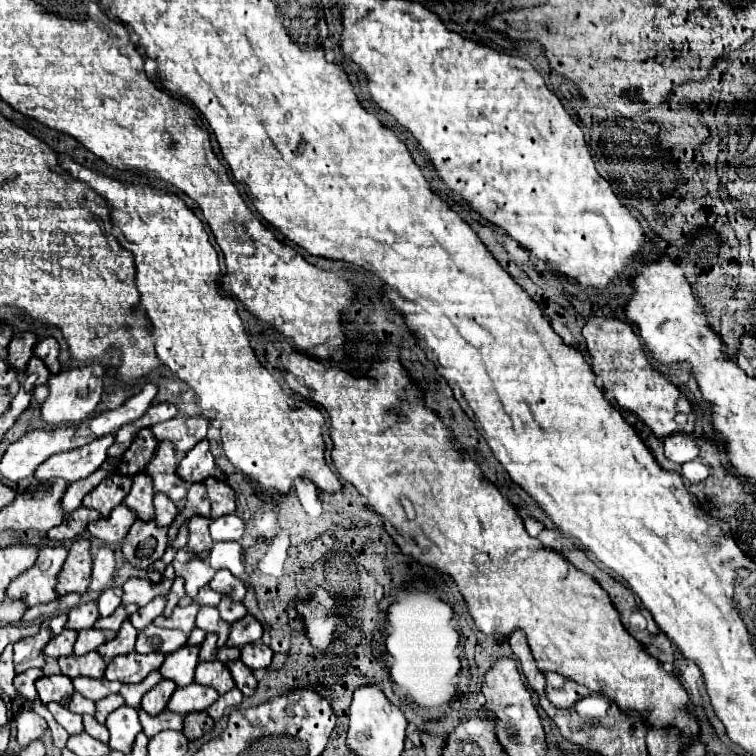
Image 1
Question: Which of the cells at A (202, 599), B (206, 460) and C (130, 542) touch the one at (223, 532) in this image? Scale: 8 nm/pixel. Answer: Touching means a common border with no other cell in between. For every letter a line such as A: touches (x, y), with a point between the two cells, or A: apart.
A: apart
B: apart
C: apart

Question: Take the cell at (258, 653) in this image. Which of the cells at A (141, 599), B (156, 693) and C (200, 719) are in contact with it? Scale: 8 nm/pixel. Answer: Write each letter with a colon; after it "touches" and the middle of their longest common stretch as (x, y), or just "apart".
A: apart
B: apart
C: apart

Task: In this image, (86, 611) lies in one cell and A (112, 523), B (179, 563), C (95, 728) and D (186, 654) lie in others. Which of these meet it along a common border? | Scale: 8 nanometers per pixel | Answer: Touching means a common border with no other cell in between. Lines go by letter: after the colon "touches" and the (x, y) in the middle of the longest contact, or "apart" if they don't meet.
A: apart
B: apart
C: apart
D: apart

